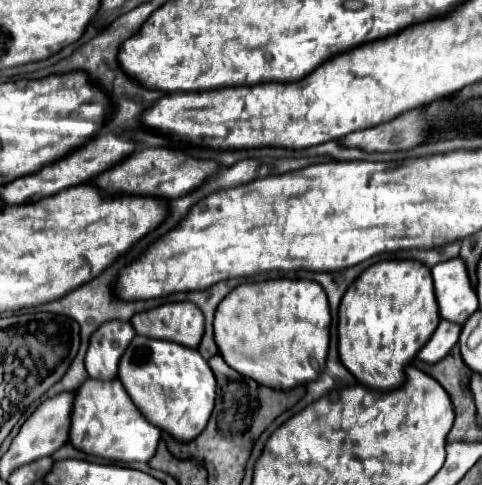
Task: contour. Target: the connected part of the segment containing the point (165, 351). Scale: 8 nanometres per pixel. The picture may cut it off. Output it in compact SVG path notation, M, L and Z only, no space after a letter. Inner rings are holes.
M136 336L120 360L118 378L126 386L140 412L154 426L168 432L176 440L196 438L212 416L216 378L198 350L190 350L174 342Z

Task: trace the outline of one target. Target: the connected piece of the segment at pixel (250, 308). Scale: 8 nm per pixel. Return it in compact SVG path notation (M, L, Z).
M264 280L236 286L218 306L214 336L228 366L274 388L314 382L326 364L330 342L328 298L314 280Z

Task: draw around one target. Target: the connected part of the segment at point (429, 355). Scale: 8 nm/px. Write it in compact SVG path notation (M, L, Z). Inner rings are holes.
M442 320L440 326L436 328L436 332L432 334L432 338L426 342L426 346L418 352L416 358L422 362L428 362L428 364L440 362L452 350L452 346L458 342L460 330L462 330L462 326Z

